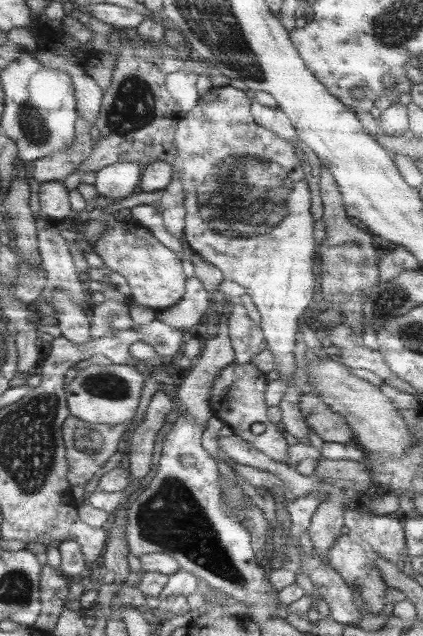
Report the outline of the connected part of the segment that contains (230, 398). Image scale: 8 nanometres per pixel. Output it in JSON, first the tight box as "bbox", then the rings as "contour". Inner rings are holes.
{"bbox":[208,365,288,463],"contour":[[[226,365],[214,379],[210,393],[208,393],[208,407],[212,411],[212,417],[220,419],[224,425],[232,429],[232,433],[240,439],[252,445],[258,453],[264,457],[276,461],[276,463],[288,463],[288,445],[284,441],[284,431],[280,425],[274,425],[266,417],[266,405],[264,405],[264,389],[266,389],[266,375],[254,369],[252,365]],[[254,423],[264,425],[264,433],[252,435],[250,427]]]}

